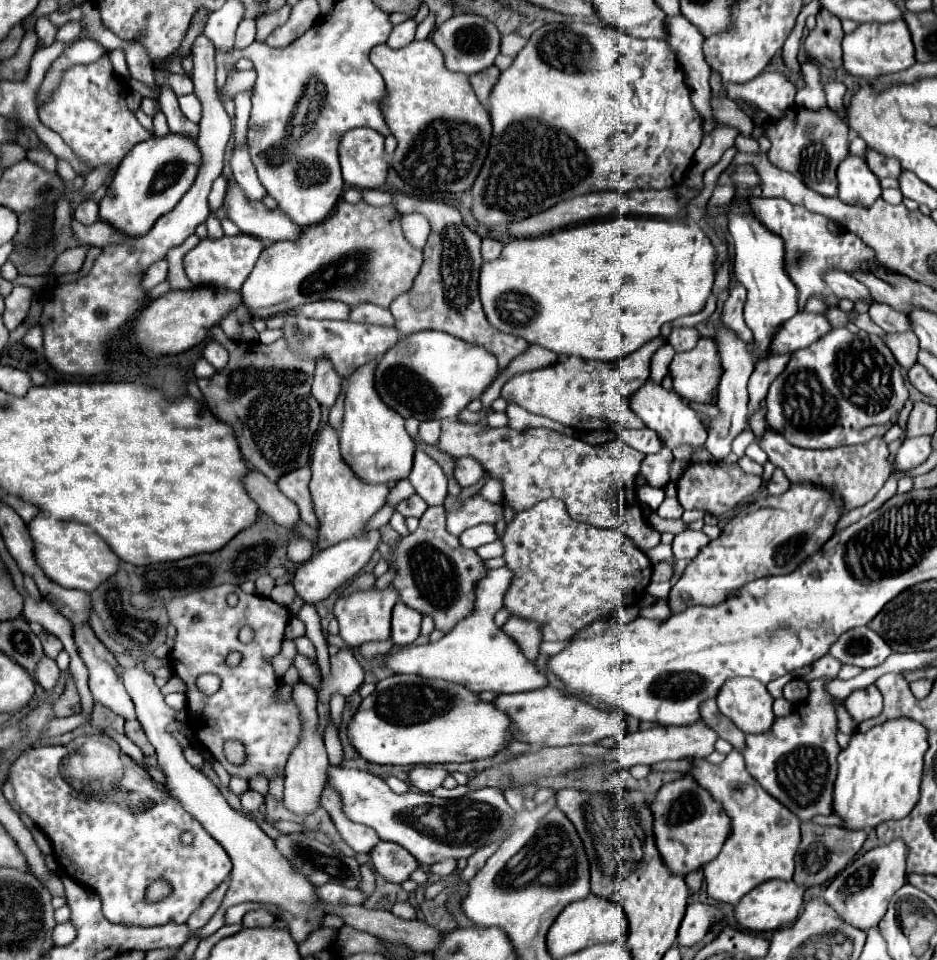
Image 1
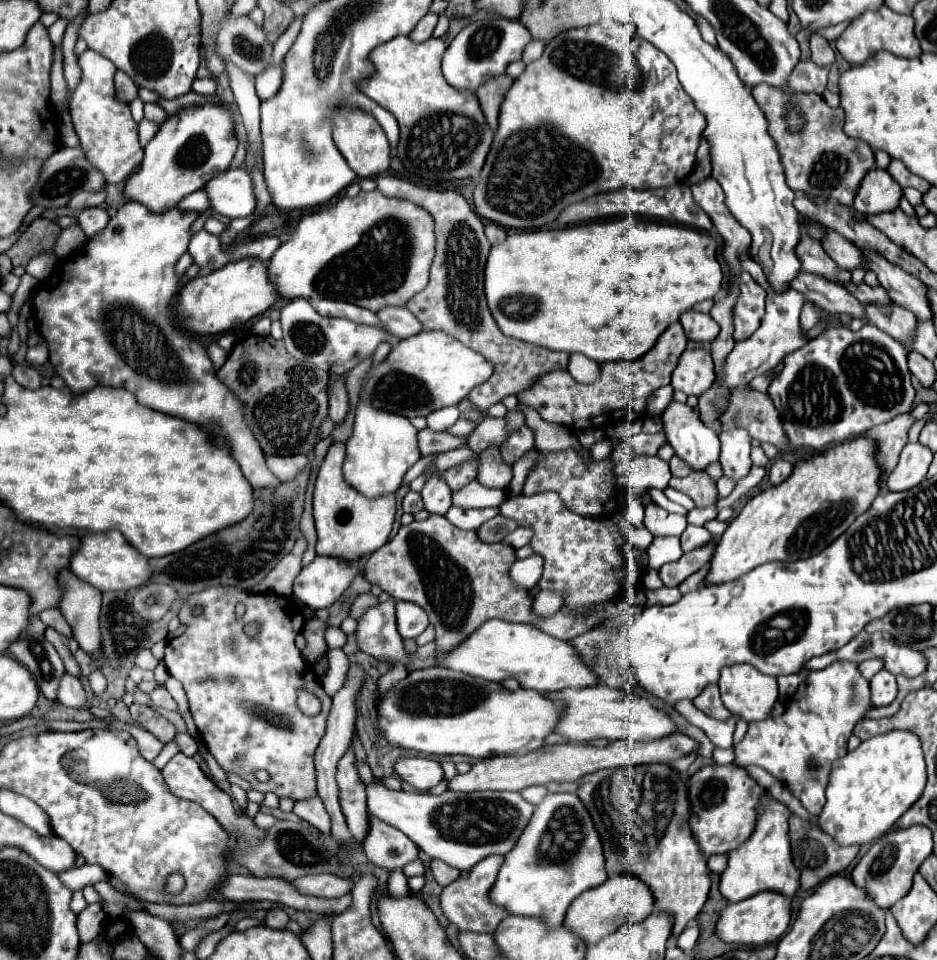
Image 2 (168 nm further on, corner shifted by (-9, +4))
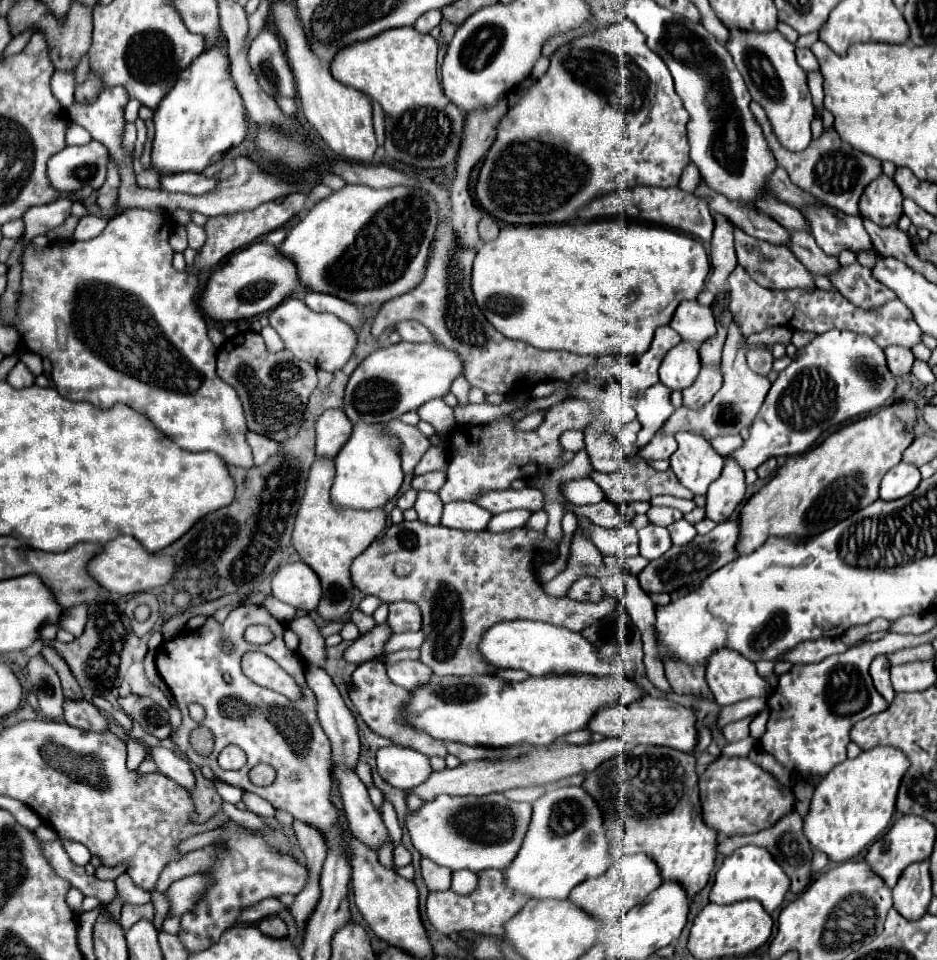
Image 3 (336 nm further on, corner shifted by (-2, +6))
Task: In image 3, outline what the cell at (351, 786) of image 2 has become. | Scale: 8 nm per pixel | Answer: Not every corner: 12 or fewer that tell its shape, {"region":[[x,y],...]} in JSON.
{"region":[[306,663],[334,763],[358,763],[358,727],[330,675]]}

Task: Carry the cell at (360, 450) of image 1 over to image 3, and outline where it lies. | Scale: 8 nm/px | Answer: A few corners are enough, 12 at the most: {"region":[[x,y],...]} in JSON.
{"region":[[354,425],[336,457],[336,509],[378,509],[404,473],[396,437]]}

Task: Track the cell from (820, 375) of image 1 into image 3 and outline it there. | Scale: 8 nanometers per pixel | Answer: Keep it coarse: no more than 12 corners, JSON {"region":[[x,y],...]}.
{"region":[[832,329],[772,383],[748,471],[880,411],[896,379],[870,337]]}

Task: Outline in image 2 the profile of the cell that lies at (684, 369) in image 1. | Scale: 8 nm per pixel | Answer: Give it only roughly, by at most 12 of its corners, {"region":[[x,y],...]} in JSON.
{"region":[[687,349],[673,371],[671,385],[699,397],[713,385],[709,351]]}

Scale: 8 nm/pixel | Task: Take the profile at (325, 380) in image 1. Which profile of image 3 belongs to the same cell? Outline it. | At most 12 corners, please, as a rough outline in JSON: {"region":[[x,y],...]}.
{"region":[[342,409],[316,423],[316,457],[336,457],[352,423]]}

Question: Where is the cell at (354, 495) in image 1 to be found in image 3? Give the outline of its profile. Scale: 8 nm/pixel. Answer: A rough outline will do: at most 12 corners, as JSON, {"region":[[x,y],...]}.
{"region":[[312,463],[292,547],[322,583],[318,615],[352,607],[352,561],[384,509],[336,511],[334,463]]}

